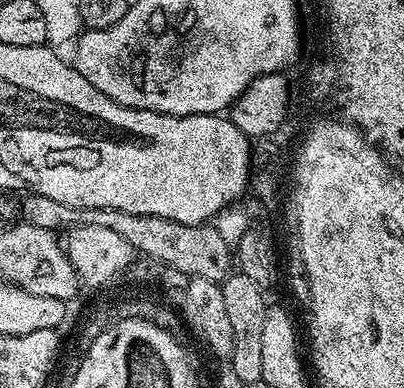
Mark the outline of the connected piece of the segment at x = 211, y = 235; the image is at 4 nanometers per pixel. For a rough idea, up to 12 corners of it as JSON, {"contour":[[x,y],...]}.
{"contour":[[25,195],[21,219],[61,231],[99,226],[139,255],[221,284],[232,250],[214,224]]}

